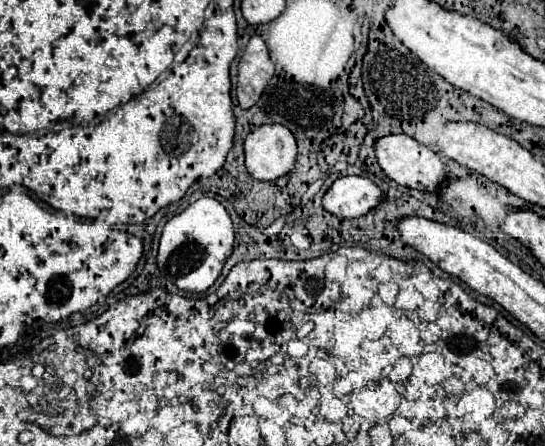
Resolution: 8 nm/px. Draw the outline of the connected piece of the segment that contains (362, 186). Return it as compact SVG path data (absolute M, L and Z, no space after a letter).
M340 177L326 191L324 209L340 219L354 219L370 213L384 201L386 193L368 177Z

